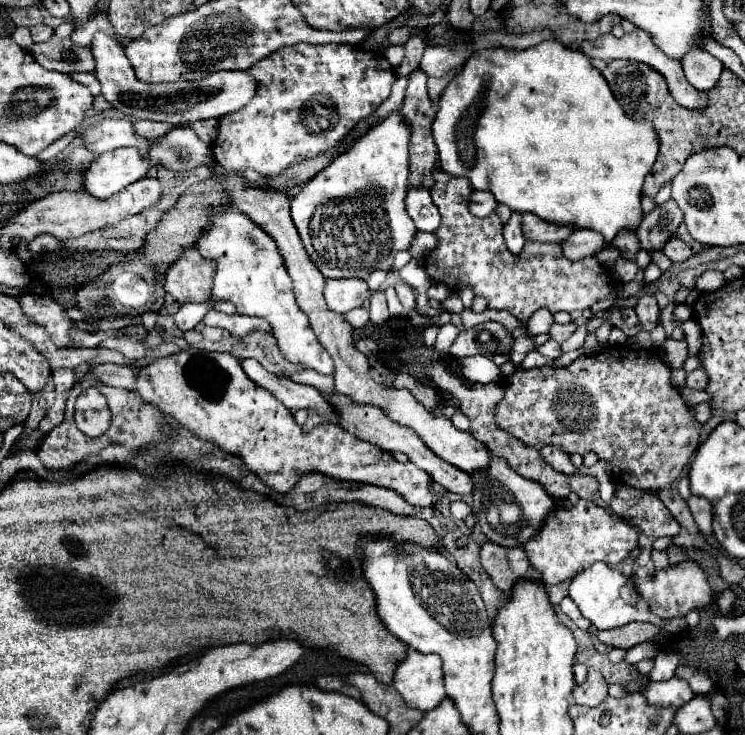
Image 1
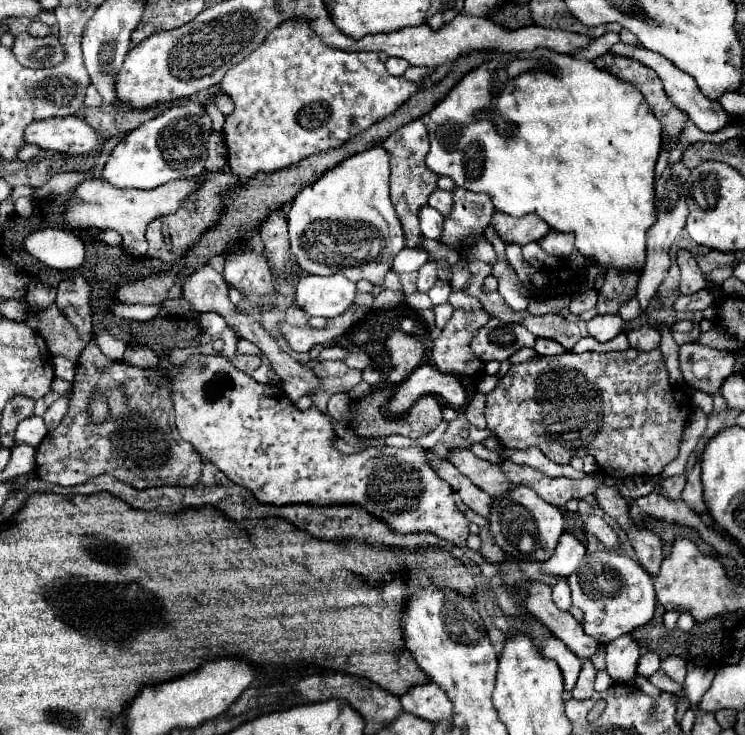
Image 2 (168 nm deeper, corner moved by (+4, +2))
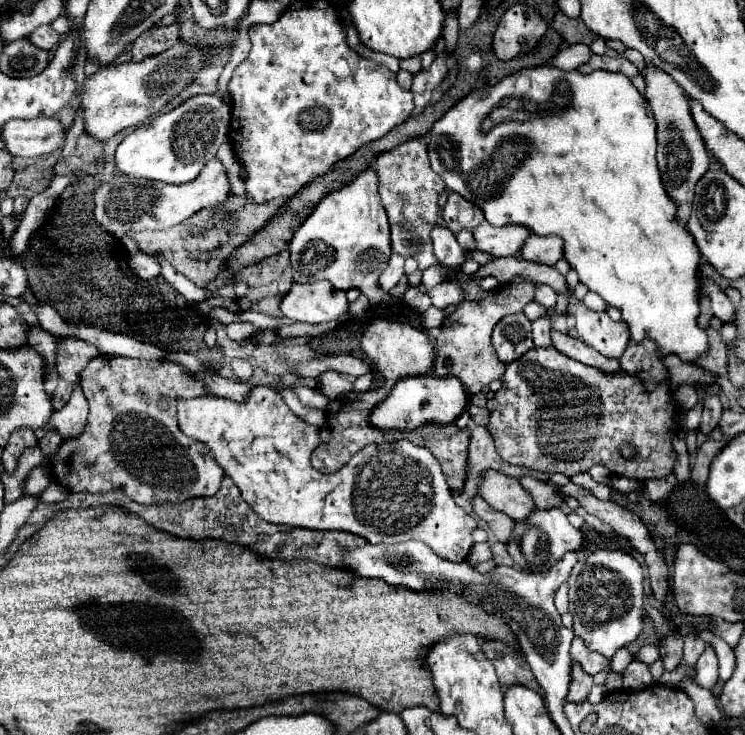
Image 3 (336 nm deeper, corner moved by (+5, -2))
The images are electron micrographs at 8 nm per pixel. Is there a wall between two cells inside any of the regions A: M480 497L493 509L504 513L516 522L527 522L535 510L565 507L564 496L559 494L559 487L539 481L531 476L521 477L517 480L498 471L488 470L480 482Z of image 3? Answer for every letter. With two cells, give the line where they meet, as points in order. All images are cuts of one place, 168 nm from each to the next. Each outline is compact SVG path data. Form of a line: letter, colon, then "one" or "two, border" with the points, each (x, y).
A: two, border (520, 480), (519, 483), (529, 493), (537, 509)

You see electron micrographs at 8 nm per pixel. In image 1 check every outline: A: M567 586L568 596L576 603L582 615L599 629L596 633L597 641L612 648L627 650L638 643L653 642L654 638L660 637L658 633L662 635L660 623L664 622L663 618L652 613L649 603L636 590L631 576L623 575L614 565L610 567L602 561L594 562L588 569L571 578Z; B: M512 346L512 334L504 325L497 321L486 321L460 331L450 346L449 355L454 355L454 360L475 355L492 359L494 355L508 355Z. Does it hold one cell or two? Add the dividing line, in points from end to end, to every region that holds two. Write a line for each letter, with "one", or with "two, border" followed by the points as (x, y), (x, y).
A: two, border (659, 627), (646, 621), (632, 621), (621, 626), (599, 630)
B: one

